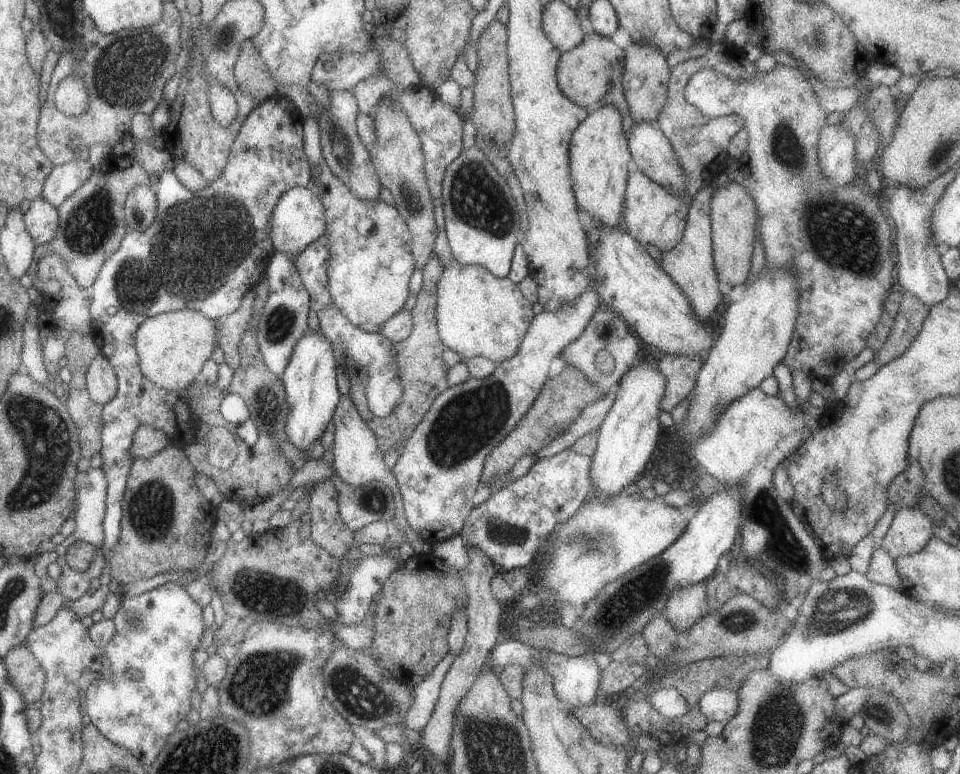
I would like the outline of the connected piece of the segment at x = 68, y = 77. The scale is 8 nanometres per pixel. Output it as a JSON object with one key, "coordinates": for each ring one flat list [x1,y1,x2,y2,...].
{"coordinates":[[65,74,54,89,54,105,65,116,81,116,87,110,87,86,73,74]]}

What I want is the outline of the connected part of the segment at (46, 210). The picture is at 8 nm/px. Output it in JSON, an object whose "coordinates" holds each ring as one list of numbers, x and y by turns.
{"coordinates":[[42,198,31,201,29,208,23,213,23,220,25,230,36,246,47,244,57,234,57,209]]}

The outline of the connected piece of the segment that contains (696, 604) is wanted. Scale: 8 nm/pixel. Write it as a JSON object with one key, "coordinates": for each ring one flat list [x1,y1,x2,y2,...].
{"coordinates":[[706,581,691,584,685,588,675,588,667,602,662,615,678,633,689,630,695,622,710,612,706,601]]}

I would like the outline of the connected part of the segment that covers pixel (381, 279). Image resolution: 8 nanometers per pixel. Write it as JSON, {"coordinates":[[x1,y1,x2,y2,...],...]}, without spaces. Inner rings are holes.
{"coordinates":[[315,118,303,121,303,152,313,180,308,187,319,196,325,212,325,236,329,240,327,288,331,302,343,319,366,333,379,333,383,324,403,310,409,296,409,277,415,270,411,254,411,236,405,220,394,206,379,200,359,200,326,166,320,147],[357,224,373,224,367,234,355,232]]}

